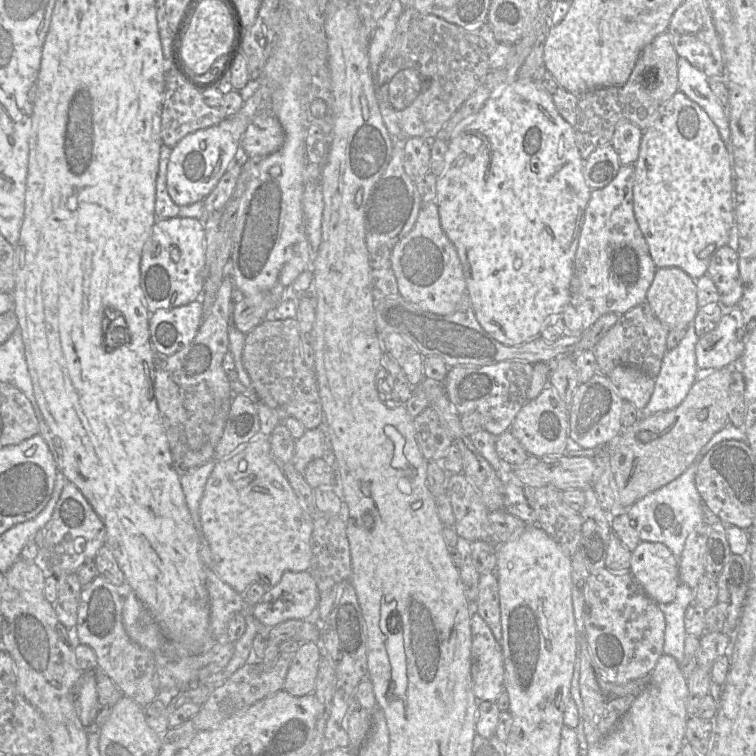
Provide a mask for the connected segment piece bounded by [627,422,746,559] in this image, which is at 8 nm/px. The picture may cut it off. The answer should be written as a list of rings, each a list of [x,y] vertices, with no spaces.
[[[727,422],[710,441],[703,447],[693,463],[675,480],[641,498],[628,509],[628,516],[635,521],[636,530],[641,541],[661,542],[680,558],[686,539],[694,528],[709,515],[705,514],[708,508],[698,492],[695,476],[701,459],[717,444],[727,440],[746,441],[743,428],[738,428]]]

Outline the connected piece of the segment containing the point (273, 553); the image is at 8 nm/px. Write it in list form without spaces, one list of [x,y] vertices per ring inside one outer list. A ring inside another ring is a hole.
[[[258,432],[240,453],[228,460],[216,461],[199,505],[201,529],[211,548],[212,570],[240,594],[254,583],[272,589],[286,571],[309,571],[312,564],[314,517],[301,507],[281,467],[272,457],[269,437]]]

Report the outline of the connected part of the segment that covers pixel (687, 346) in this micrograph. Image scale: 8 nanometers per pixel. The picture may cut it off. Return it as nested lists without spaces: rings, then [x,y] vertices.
[[[693,325],[687,327],[679,344],[667,350],[648,404],[640,411],[640,419],[679,406],[697,380],[695,347],[698,336]]]

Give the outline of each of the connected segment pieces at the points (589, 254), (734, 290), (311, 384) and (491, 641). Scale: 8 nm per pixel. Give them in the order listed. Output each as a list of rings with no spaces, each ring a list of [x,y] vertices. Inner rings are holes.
[[[621,165],[613,180],[601,189],[591,189],[576,252],[568,302],[563,311],[566,333],[582,335],[601,316],[608,313],[623,315],[646,301],[648,289],[657,267],[636,222],[633,210],[634,165]]]
[[[728,245],[719,248],[711,258],[707,275],[717,288],[719,304],[724,309],[738,307],[742,296],[742,284],[737,252]]]
[[[296,318],[273,321],[265,319],[248,332],[245,336],[242,364],[250,378],[251,389],[255,397],[274,410],[281,420],[287,417],[294,417],[306,430],[324,426],[324,413],[318,394],[316,375],[314,370],[308,368],[304,363],[301,352],[299,324]]]
[[[474,611],[471,616],[471,673],[478,700],[496,702],[504,688],[504,659],[499,643],[488,624]]]

